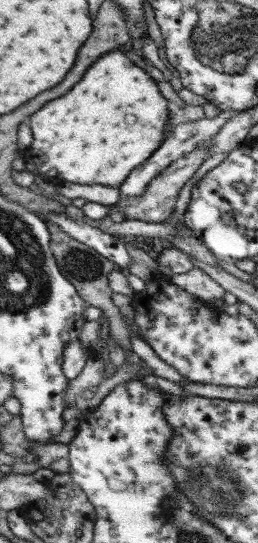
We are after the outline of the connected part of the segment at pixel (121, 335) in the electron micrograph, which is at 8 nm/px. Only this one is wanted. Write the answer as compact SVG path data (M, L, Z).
M46 222L50 233L50 248L53 252L54 258L56 259L59 271L65 276L74 286L79 296L86 301L87 305L98 307L111 318L110 335L117 341L120 346L127 351L132 352L131 340L129 338L129 332L126 327L126 323L122 321L122 316L119 311L116 310L111 300L113 290L109 286L108 273L111 273L116 269L115 263L109 261L106 257L103 257L100 253L97 253L94 249L91 249L87 244L77 241L77 239L71 237L69 234L63 232L59 227L59 224L53 222Z

